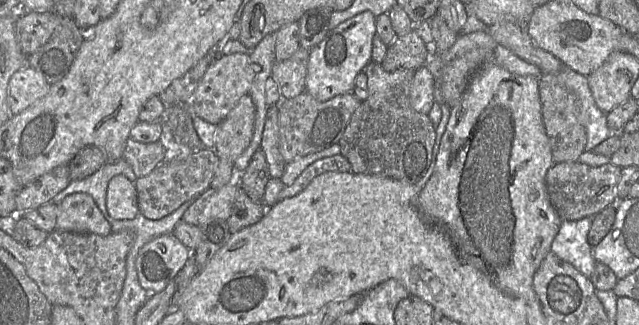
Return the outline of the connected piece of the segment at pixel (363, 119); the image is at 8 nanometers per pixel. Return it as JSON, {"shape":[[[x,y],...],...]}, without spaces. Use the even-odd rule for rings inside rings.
{"shape":[[[371,61],[364,72],[368,97],[352,115],[338,143],[340,154],[349,161],[353,173],[388,177],[416,186],[430,166],[436,128],[427,114],[415,111],[410,104],[415,71],[387,72],[381,64]]]}

